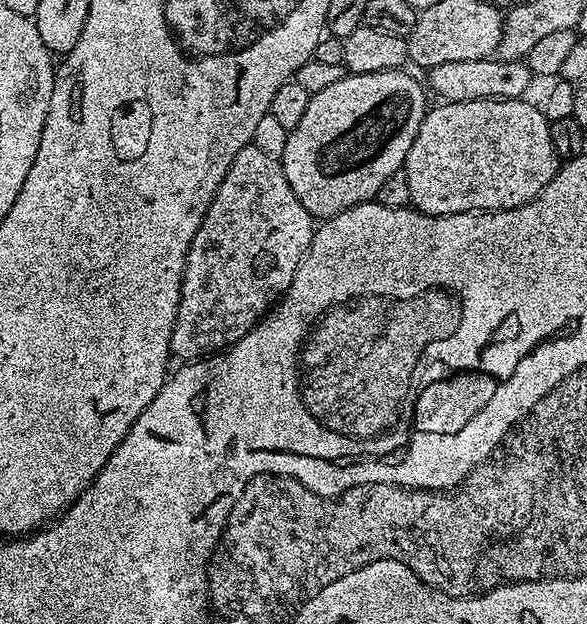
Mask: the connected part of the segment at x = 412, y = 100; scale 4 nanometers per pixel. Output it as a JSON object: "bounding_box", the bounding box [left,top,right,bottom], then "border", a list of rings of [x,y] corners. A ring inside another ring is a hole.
{"bounding_box":[281,70,429,218],"border":[[[396,70],[344,74],[341,82],[333,82],[333,86],[311,93],[311,101],[309,106],[305,106],[301,122],[288,131],[281,157],[285,178],[297,202],[301,202],[301,206],[305,206],[313,218],[326,218],[341,214],[358,204],[374,201],[385,178],[402,169],[409,154],[409,146],[413,146],[413,138],[417,138],[417,130],[421,130],[423,117],[429,111],[425,88],[424,92],[407,70]]]}

